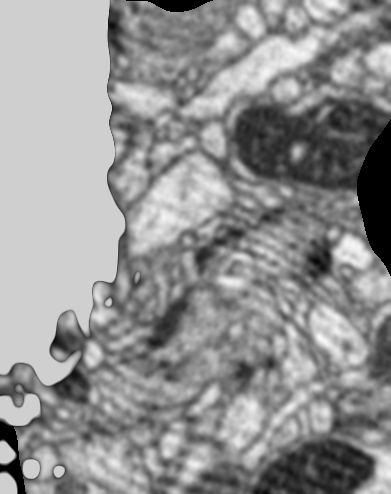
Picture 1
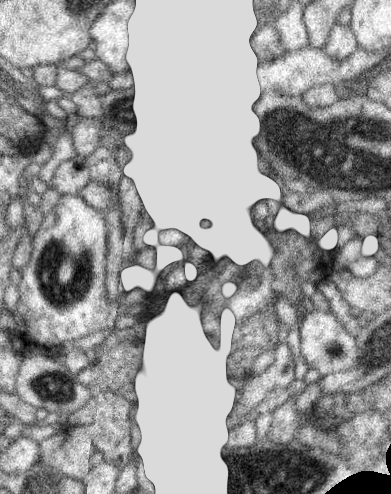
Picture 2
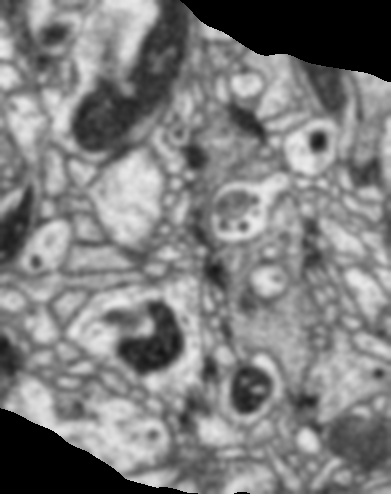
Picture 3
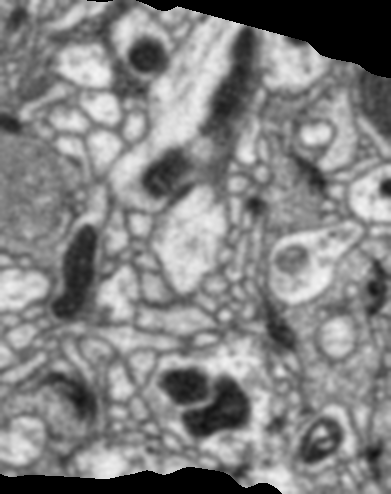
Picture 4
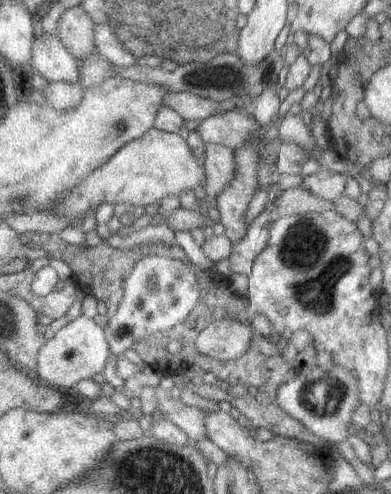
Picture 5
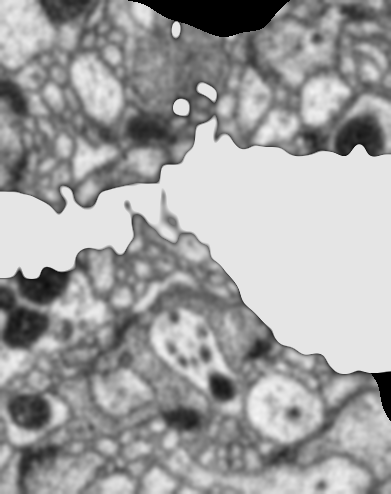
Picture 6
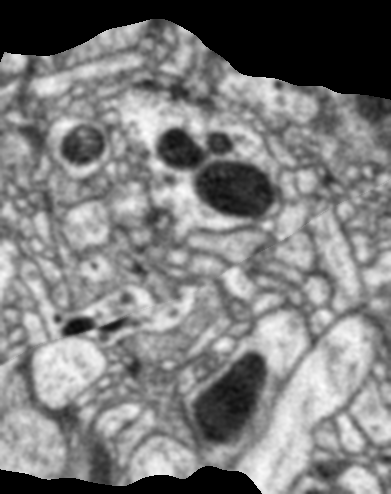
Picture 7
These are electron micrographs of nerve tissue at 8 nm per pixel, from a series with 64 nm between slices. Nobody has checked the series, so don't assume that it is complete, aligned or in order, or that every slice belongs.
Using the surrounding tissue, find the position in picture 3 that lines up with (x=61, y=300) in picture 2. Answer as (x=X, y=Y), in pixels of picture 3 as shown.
(x=167, y=343)

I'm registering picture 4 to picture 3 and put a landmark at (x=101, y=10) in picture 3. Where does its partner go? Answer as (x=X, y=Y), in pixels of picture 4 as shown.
(x=173, y=64)

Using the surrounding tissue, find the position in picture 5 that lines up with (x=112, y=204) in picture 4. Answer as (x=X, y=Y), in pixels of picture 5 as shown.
(x=156, y=90)

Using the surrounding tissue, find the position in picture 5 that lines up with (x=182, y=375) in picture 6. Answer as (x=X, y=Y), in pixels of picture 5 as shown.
(x=164, y=327)

